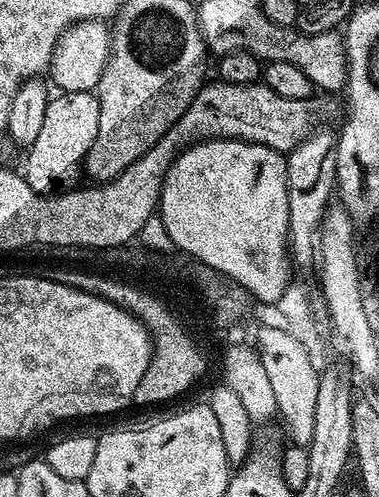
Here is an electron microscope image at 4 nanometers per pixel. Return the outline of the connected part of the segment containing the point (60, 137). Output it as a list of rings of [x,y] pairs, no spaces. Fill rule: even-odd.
[[[59,92],[52,95],[45,110],[45,123],[37,133],[37,142],[26,149],[27,165],[21,168],[33,190],[44,194],[66,189],[74,185],[79,172],[84,171],[87,151],[97,138],[97,126],[101,122],[101,106],[95,92]]]

